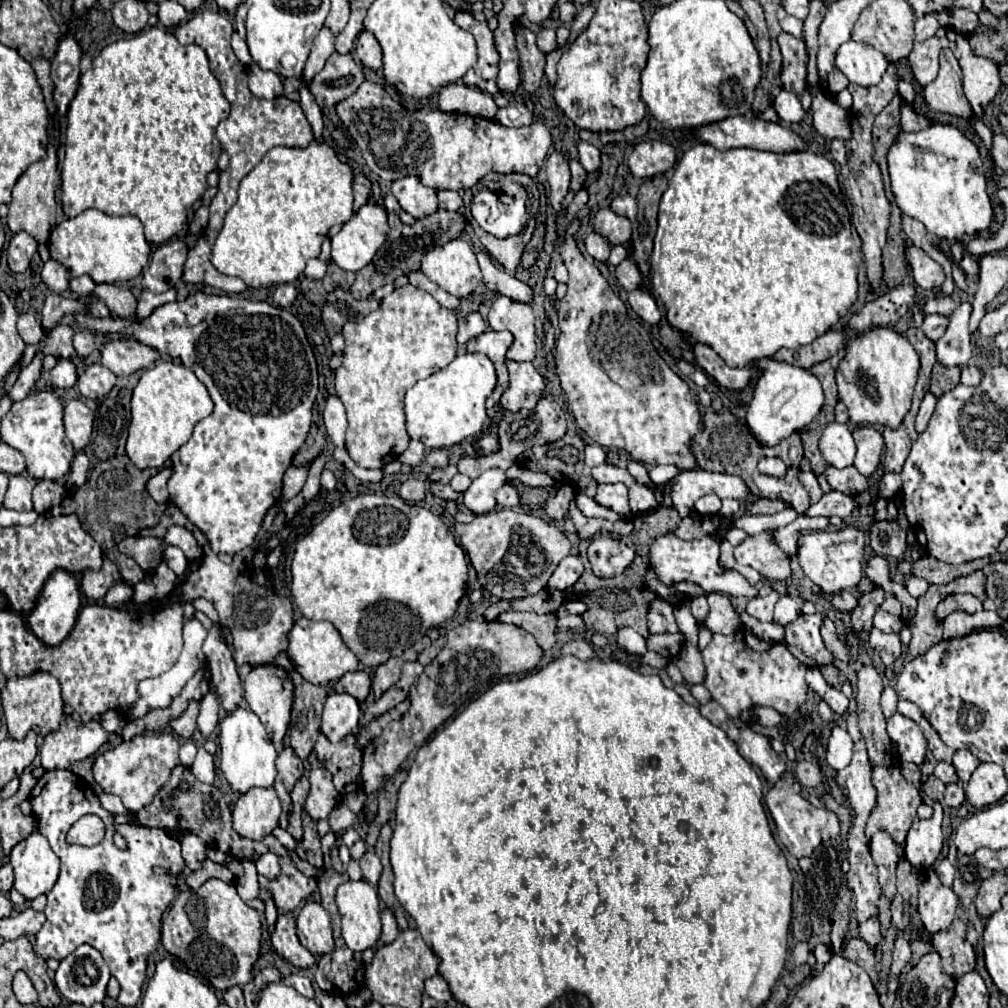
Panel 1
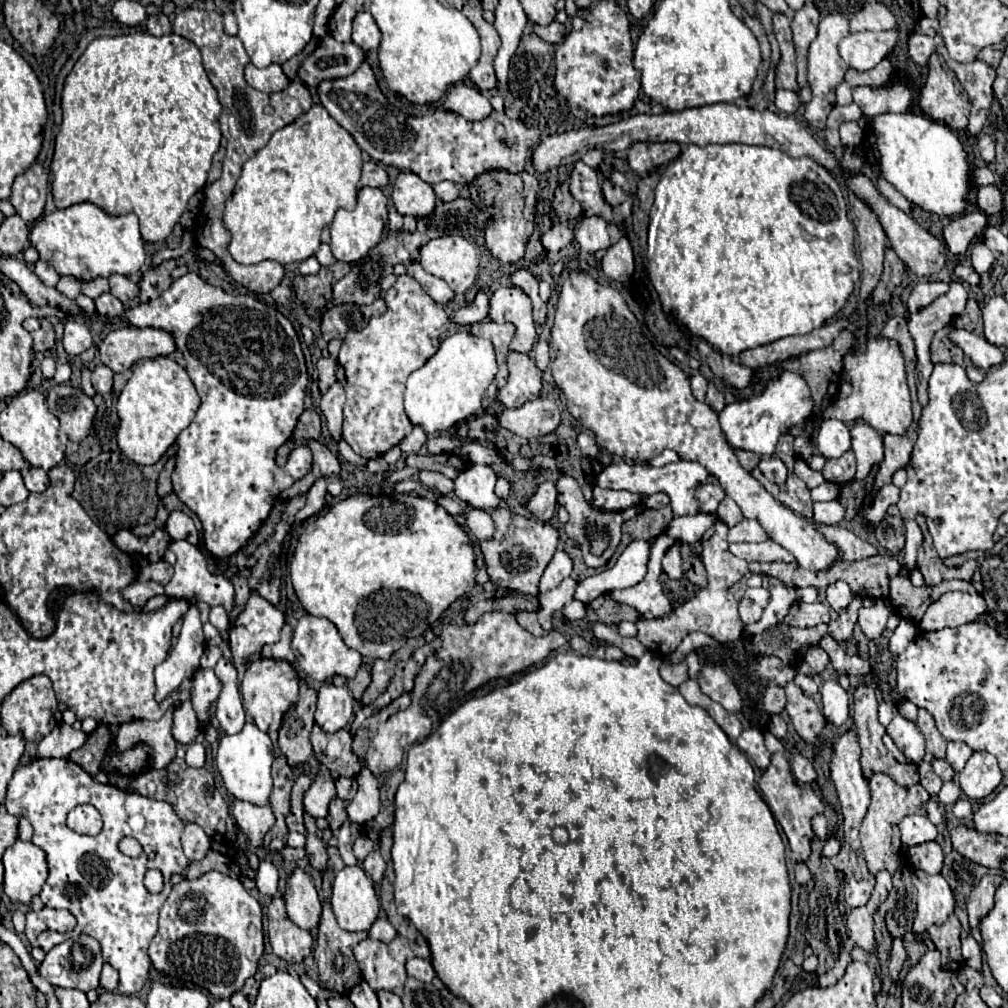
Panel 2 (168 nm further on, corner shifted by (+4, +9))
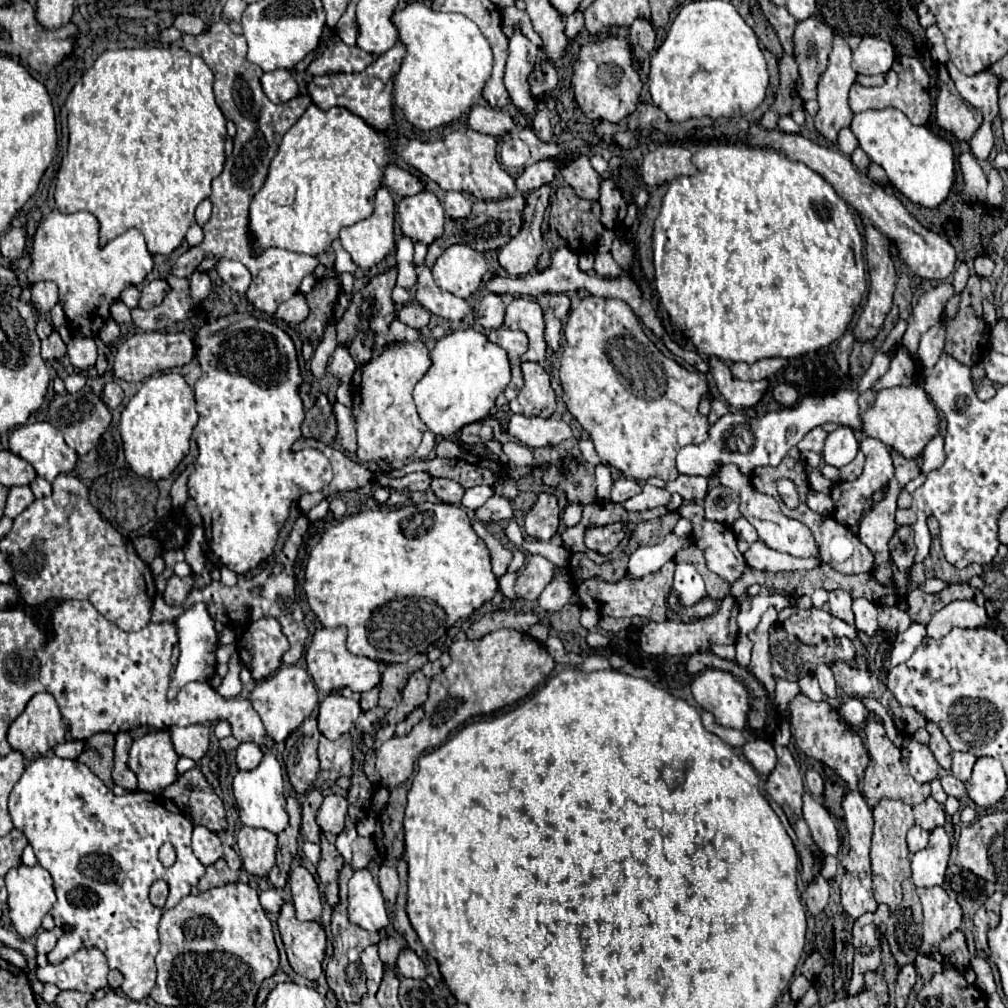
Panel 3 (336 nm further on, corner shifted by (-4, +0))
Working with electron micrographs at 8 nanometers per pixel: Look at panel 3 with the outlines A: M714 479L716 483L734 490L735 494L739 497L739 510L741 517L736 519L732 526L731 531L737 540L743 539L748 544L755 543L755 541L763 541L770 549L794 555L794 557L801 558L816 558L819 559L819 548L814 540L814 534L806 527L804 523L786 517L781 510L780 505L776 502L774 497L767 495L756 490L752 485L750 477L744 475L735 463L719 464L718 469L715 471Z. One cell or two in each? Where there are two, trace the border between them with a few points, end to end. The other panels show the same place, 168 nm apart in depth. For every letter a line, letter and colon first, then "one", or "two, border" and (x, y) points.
A: two, border (741, 516), (754, 528), (759, 539)

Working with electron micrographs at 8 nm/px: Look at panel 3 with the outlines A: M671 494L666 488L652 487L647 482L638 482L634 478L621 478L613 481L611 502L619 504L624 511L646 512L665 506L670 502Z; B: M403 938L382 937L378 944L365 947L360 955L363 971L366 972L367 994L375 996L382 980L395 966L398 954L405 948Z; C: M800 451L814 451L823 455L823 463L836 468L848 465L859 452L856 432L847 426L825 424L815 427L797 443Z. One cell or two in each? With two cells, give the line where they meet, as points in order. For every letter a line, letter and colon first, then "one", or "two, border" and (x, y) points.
A: two, border (642, 483), (641, 491), (638, 494), (623, 500), (619, 504)
B: two, border (377, 945), (379, 959), (388, 970)
C: two, border (838, 425), (825, 437), (822, 454)

